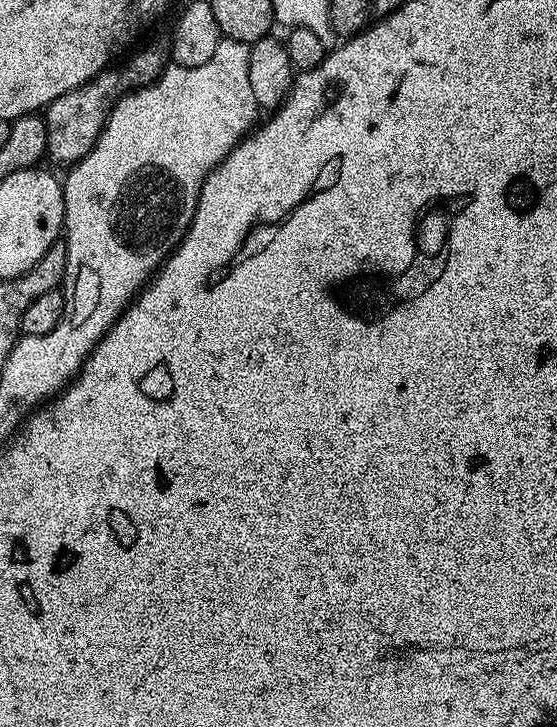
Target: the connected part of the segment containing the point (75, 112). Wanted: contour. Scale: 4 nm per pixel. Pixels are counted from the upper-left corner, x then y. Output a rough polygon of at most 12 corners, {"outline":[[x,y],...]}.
{"outline":[[136,52],[120,72],[54,98],[43,113],[48,156],[76,164],[129,90],[153,84],[166,56]]}

